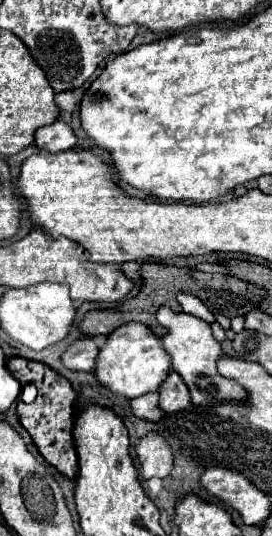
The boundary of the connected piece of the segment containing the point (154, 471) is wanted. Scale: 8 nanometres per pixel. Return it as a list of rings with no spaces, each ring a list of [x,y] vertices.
[[[149,433],[141,439],[141,443],[135,447],[137,453],[137,461],[139,461],[139,469],[141,469],[141,477],[147,481],[151,477],[159,477],[165,479],[171,469],[173,469],[173,455],[171,455],[171,447],[167,445],[167,441],[157,435],[157,433]]]

